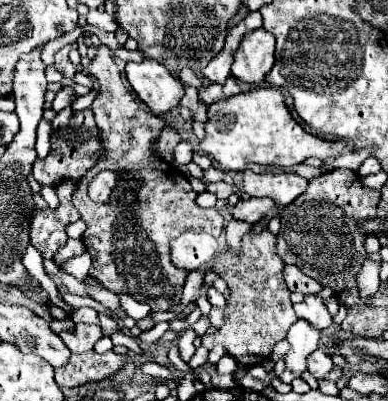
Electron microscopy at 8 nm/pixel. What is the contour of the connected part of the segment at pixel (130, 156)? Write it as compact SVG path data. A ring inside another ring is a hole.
M99 46L87 70L99 80L99 96L91 108L95 122L101 128L105 156L95 168L79 178L77 192L73 192L73 206L87 224L83 244L93 260L89 276L115 294L129 294L137 302L149 304L149 316L137 322L137 326L145 332L155 326L151 314L169 312L173 304L179 304L183 284L189 274L187 270L179 270L171 264L169 242L189 230L221 236L225 220L217 208L199 208L195 204L197 192L193 192L189 180L181 176L175 166L155 154L153 144L165 126L165 118L155 116L139 102L133 102L133 94L127 86L123 86L121 72L107 46ZM99 170L113 170L117 174L121 174L121 170L129 172L129 176L121 176L123 180L119 188L113 190L109 204L97 204L87 196L87 184L95 174L99 174Z

